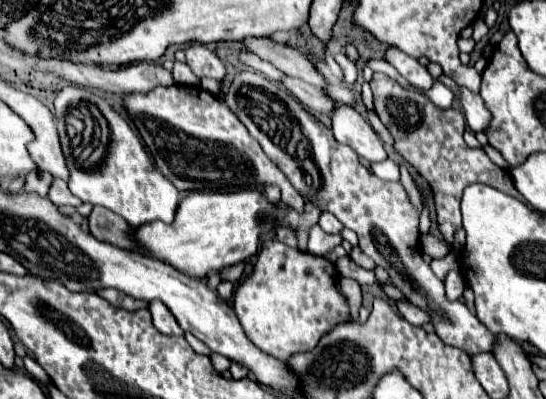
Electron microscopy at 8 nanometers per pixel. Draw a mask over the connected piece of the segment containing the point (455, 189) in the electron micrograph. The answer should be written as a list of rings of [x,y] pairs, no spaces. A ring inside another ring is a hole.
[[[374,73],[370,87],[374,93],[376,113],[382,119],[382,123],[388,127],[388,131],[392,133],[396,141],[394,143],[396,151],[406,161],[410,161],[418,169],[418,173],[430,183],[434,203],[436,203],[438,227],[450,245],[454,243],[454,233],[462,229],[460,197],[468,185],[486,183],[498,191],[506,191],[506,195],[512,195],[524,201],[524,197],[512,185],[512,177],[508,175],[508,171],[494,165],[482,149],[472,149],[466,145],[466,141],[462,139],[466,121],[458,109],[452,107],[448,111],[442,111],[434,107],[424,95],[402,89],[396,81],[386,77],[384,73]]]

